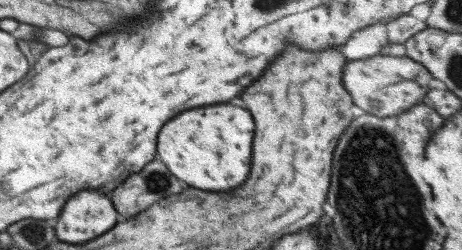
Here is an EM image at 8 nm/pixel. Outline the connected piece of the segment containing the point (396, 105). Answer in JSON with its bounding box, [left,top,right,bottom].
[342,55,430,117]

